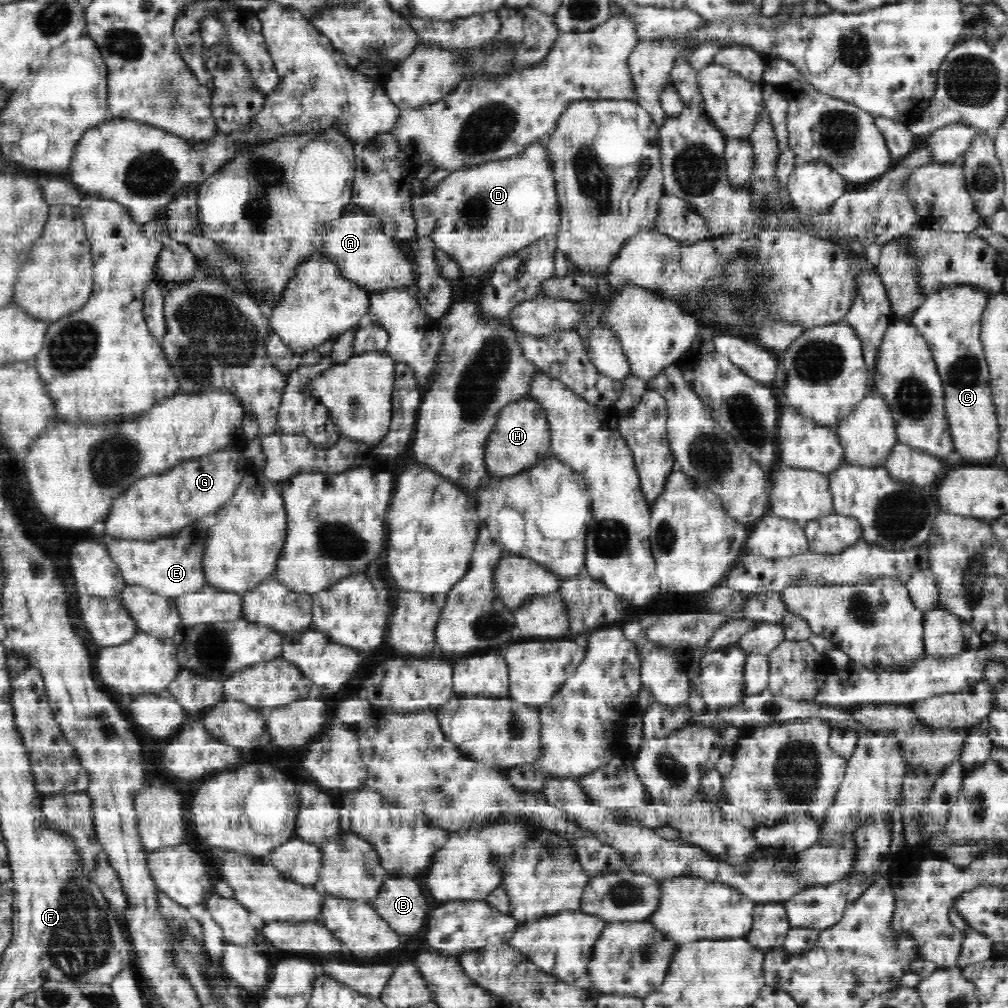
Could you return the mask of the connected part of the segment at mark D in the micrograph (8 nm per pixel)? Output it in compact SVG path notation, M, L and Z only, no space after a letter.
M543 140L533 141L524 148L524 152L506 159L454 171L425 195L412 196L412 212L417 222L415 229L418 236L431 238L436 250L444 251L450 260L458 264L462 272L460 275L473 276L491 269L505 256L518 252L535 240L555 235L559 230L561 214L554 164Z

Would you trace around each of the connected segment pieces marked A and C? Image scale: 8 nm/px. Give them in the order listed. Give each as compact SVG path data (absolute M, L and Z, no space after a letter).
M352 211L332 222L330 230L323 235L320 251L336 264L346 280L355 282L370 294L416 282L417 267L408 261L397 241L383 232L379 217Z
M951 285L923 298L921 306L909 316L909 322L923 334L935 358L936 367L943 381L945 411L947 412L954 443L954 456L962 456L968 464L982 464L984 460L999 460L1000 428L993 401L988 362L981 343L981 322L989 298L983 289L971 285Z

